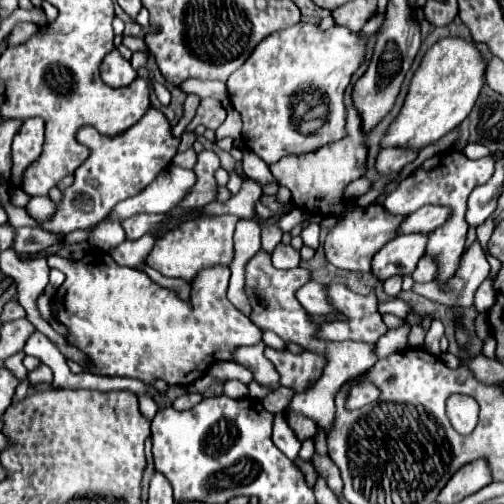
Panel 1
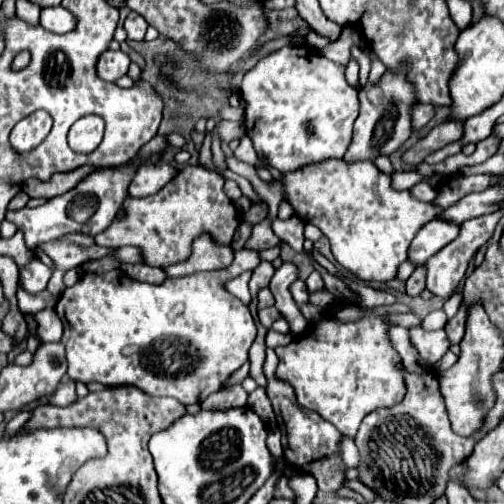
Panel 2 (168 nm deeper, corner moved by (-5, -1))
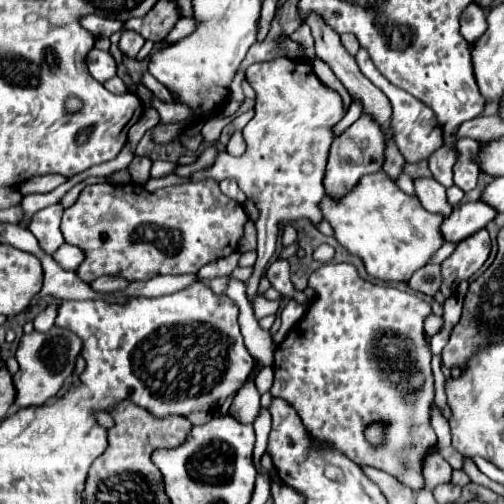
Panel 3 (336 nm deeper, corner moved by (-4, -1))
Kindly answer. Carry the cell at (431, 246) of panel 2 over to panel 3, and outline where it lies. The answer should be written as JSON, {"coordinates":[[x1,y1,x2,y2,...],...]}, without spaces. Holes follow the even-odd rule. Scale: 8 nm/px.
{"coordinates":[[484,201,462,203,442,223,444,241,456,241,458,243,458,241,474,235,476,231,484,229,496,215,498,215,498,211,490,205,486,205]]}

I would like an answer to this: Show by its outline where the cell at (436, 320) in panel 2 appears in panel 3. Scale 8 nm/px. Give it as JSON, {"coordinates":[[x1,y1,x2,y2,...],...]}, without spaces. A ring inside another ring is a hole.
{"coordinates":[[480,229,478,233,470,235,470,239,464,239,458,243,456,251,442,263,442,293,448,299,460,281,470,279,488,259,490,255,490,237,486,229]]}

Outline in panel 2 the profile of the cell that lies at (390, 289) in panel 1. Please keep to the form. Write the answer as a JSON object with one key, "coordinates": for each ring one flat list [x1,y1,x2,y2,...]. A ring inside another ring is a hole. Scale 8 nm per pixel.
{"coordinates":[[417,267,405,283,405,291,409,297,417,297,425,289,425,267]]}

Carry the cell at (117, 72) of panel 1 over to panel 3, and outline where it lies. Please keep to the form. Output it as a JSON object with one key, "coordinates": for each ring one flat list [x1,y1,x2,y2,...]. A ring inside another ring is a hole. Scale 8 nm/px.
{"coordinates":[[90,49,90,53,86,55,86,65,88,65,90,75,100,83,104,83,116,75,116,61,108,51]]}

